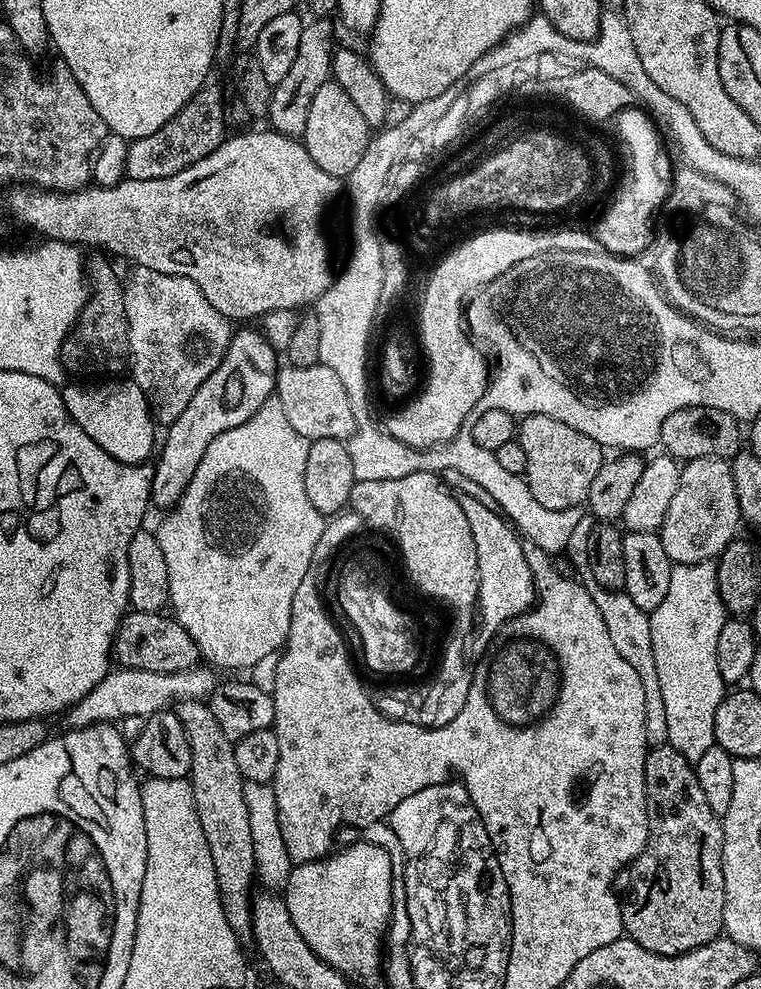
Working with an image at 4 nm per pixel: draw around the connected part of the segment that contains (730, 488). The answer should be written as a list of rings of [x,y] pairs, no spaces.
[[[707,456],[689,460],[681,467],[678,490],[674,490],[674,499],[670,502],[670,510],[666,510],[666,518],[658,529],[658,535],[673,565],[700,564],[704,560],[715,561],[733,541],[737,535],[736,527],[741,527],[741,524],[742,517],[738,506],[738,494],[734,490],[731,463],[723,456]]]

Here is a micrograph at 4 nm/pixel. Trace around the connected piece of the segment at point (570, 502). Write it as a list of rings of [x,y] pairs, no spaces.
[[[546,414],[525,416],[518,424],[518,439],[526,454],[524,479],[530,486],[530,494],[550,510],[580,508],[590,494],[590,486],[602,470],[606,459],[601,441],[590,438],[583,427],[567,424]]]

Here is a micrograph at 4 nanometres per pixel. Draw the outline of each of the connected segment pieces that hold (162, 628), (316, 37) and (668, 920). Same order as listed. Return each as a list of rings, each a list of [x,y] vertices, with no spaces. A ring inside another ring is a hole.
[[[129,611],[116,630],[114,660],[121,668],[141,668],[158,674],[174,674],[201,663],[200,647],[171,615],[164,612]]]
[[[305,27],[302,42],[298,46],[298,58],[294,58],[294,63],[290,66],[290,71],[286,73],[286,78],[282,78],[282,82],[275,84],[272,90],[270,110],[266,120],[267,123],[272,123],[269,125],[275,131],[280,132],[283,136],[303,137],[310,102],[314,98],[318,86],[329,83],[333,51],[334,43],[332,44],[330,29]]]
[[[667,743],[649,747],[646,754],[646,814],[648,841],[631,865],[632,893],[623,905],[624,931],[627,939],[638,942],[646,950],[663,956],[686,954],[717,939],[724,930],[724,883],[722,882],[721,817],[710,810],[698,786],[696,769]]]

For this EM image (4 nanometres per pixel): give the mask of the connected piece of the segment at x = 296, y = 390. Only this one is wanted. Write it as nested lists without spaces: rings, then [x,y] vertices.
[[[319,363],[301,368],[281,367],[277,371],[274,387],[274,395],[286,413],[290,426],[294,426],[294,430],[298,430],[298,434],[305,436],[309,442],[318,438],[347,442],[351,440],[352,433],[357,431],[346,386],[342,386],[342,378],[338,378],[330,366]]]

